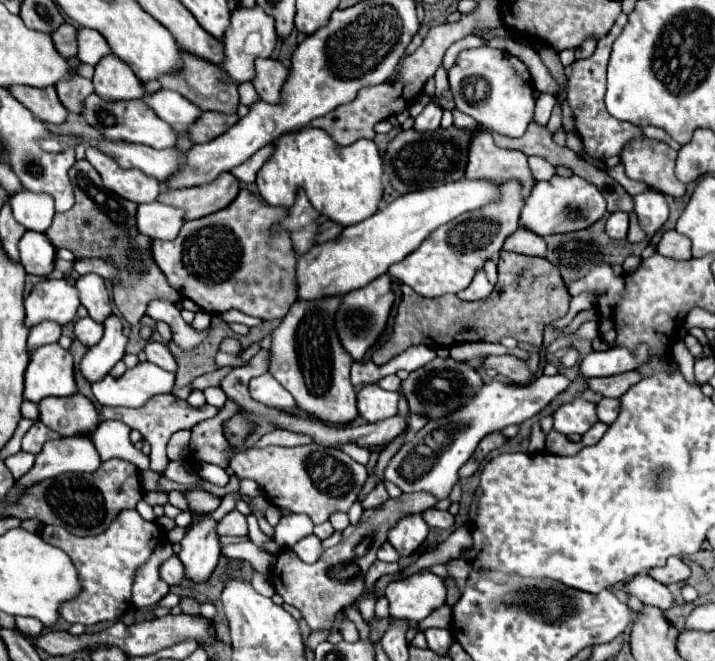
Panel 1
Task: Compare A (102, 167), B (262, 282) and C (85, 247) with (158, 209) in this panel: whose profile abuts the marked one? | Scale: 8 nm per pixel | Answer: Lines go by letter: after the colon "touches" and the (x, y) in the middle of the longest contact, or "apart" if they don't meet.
A: touches (147, 202)
B: touches (172, 238)
C: touches (137, 227)

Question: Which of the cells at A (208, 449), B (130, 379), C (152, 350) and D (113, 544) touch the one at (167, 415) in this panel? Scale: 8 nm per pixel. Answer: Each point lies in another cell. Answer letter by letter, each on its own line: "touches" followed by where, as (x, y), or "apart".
A: touches (205, 419)
B: touches (136, 407)
C: apart
D: apart

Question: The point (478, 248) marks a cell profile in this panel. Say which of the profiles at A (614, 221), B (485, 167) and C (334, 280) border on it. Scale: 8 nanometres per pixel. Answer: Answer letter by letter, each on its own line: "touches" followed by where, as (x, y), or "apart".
A: apart
B: touches (521, 182)
C: touches (448, 222)

